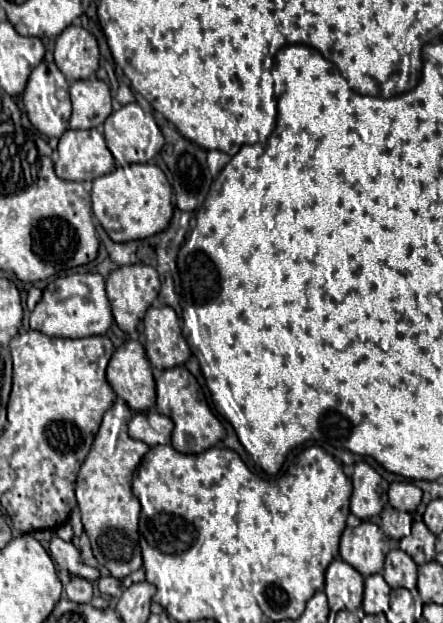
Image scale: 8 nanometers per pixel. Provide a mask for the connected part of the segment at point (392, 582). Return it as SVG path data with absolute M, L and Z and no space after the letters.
M400 549L390 551L384 563L384 571L382 571L386 583L392 589L398 587L406 587L414 599L418 601L418 591L416 591L416 563Z

